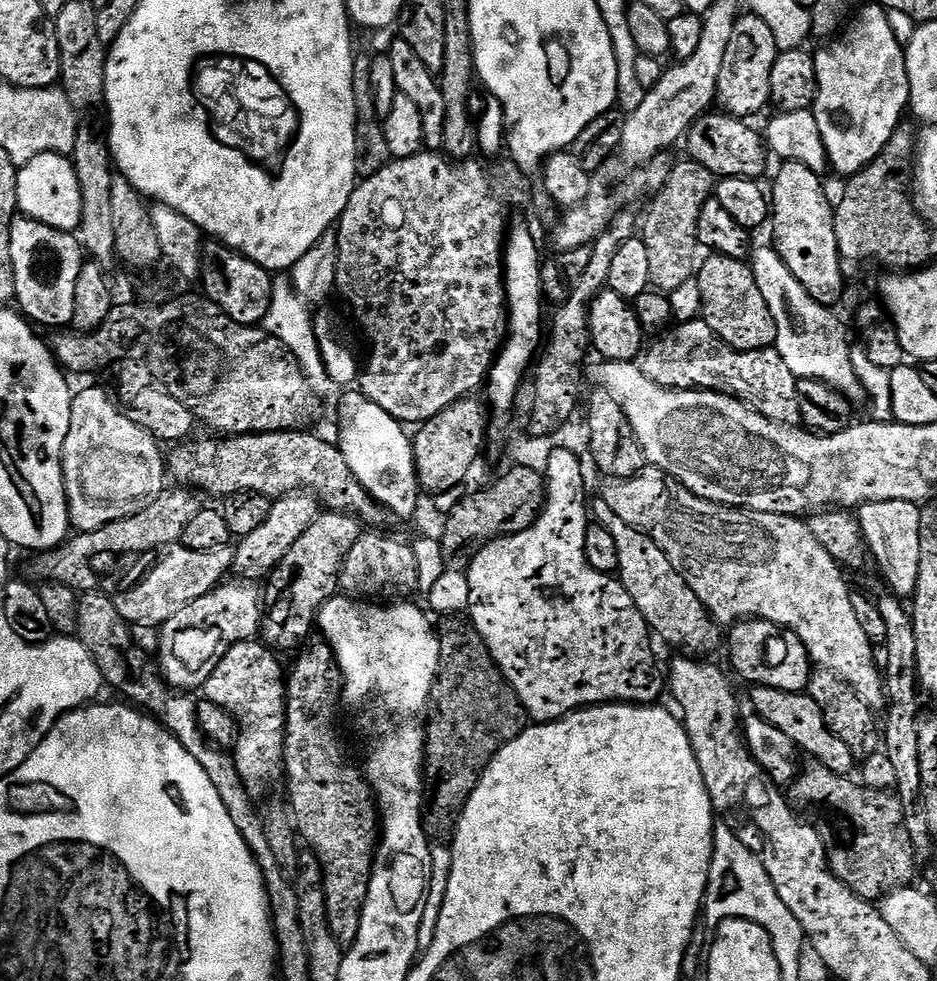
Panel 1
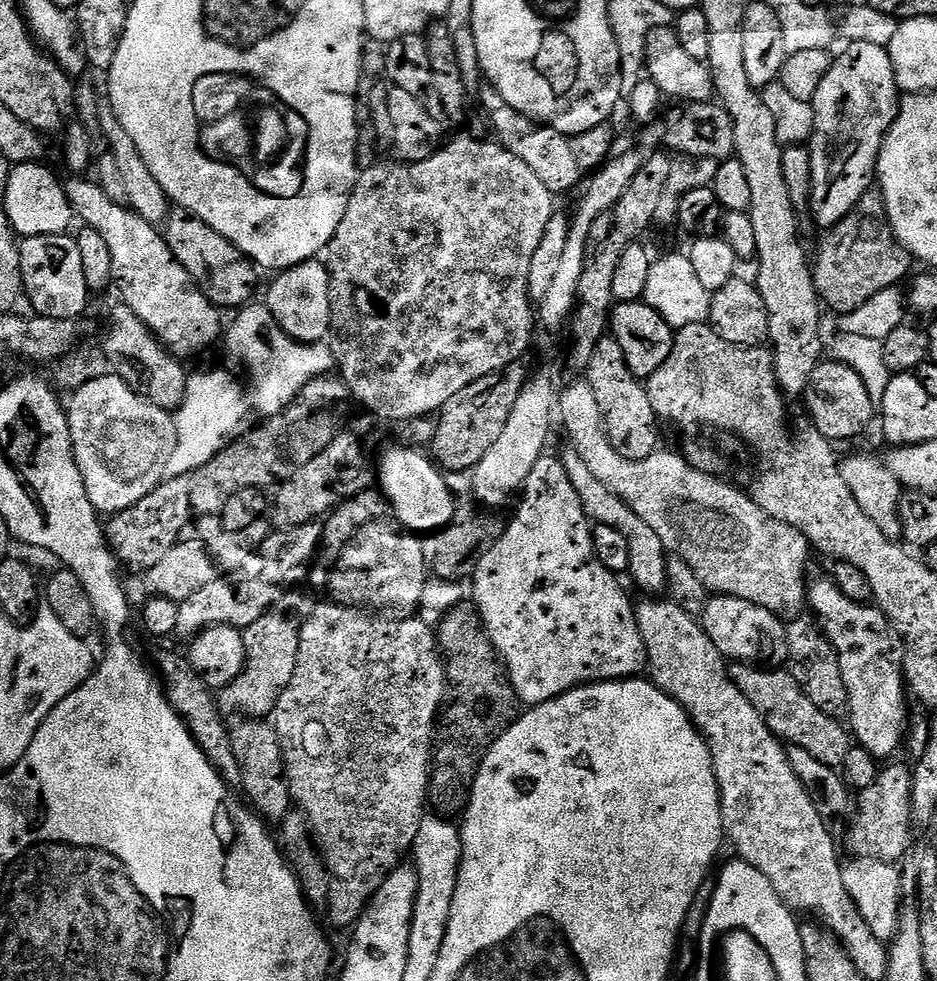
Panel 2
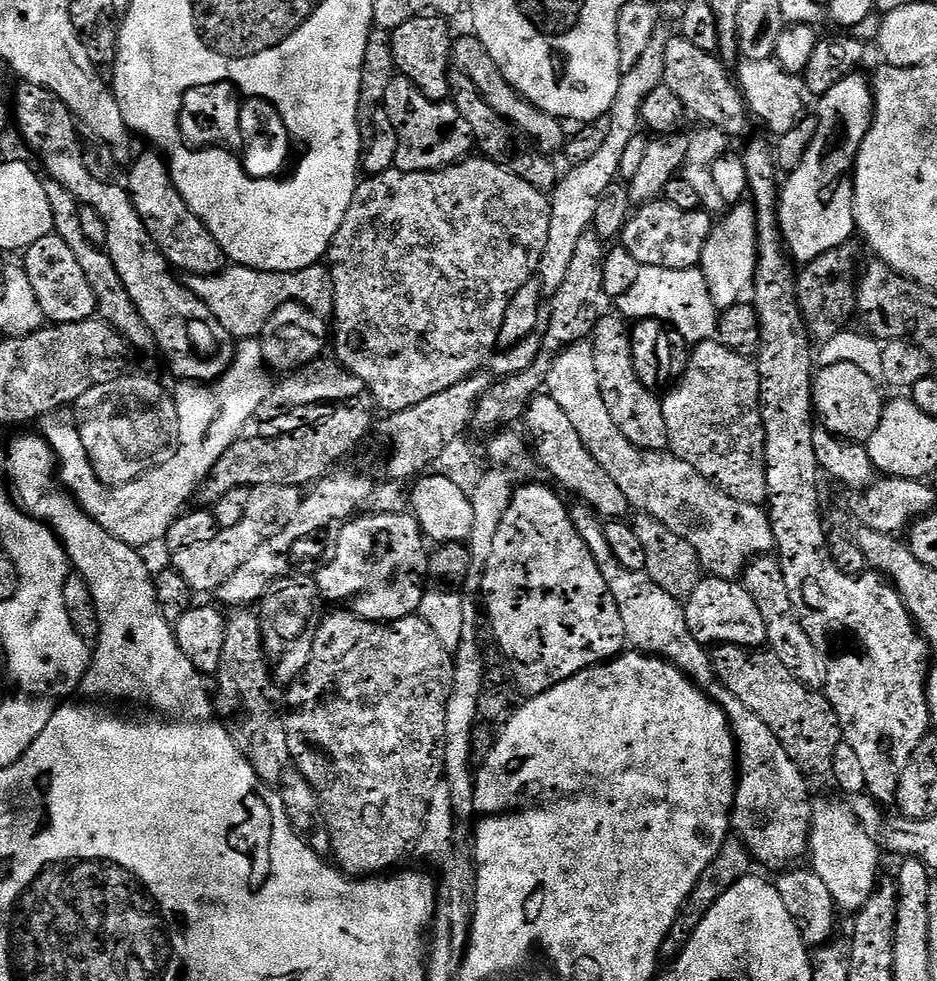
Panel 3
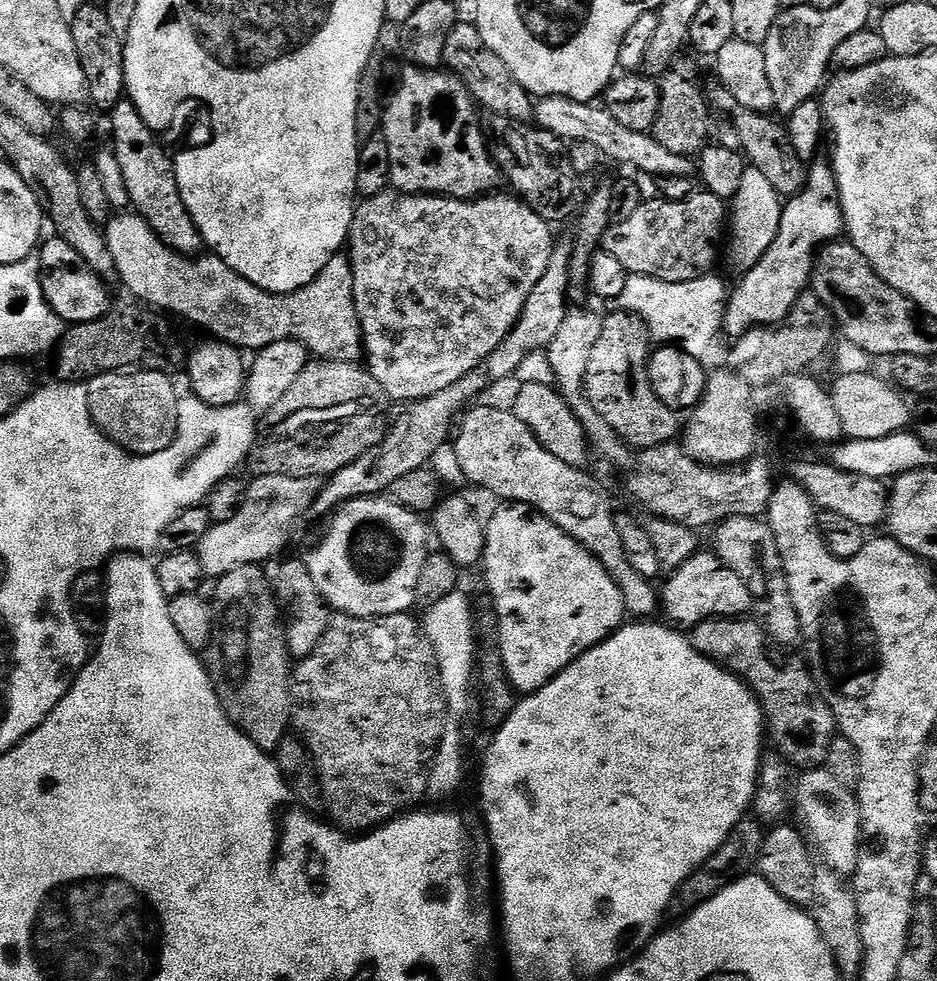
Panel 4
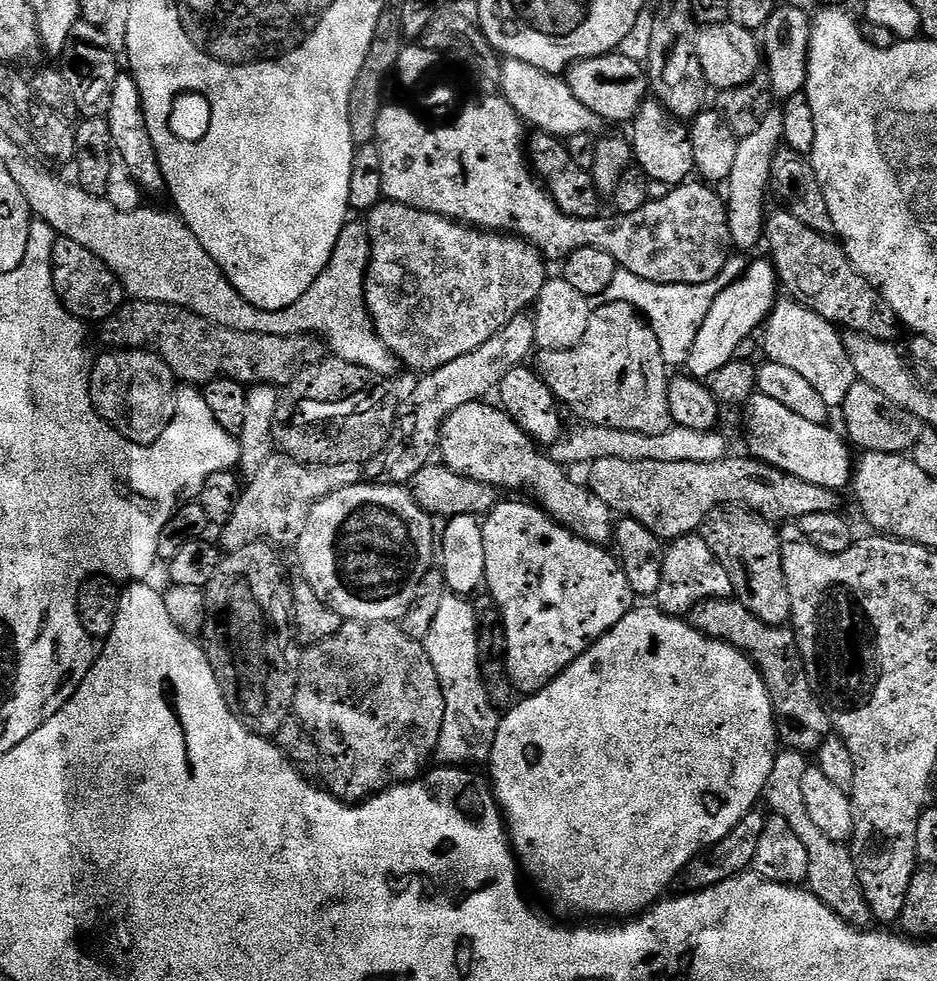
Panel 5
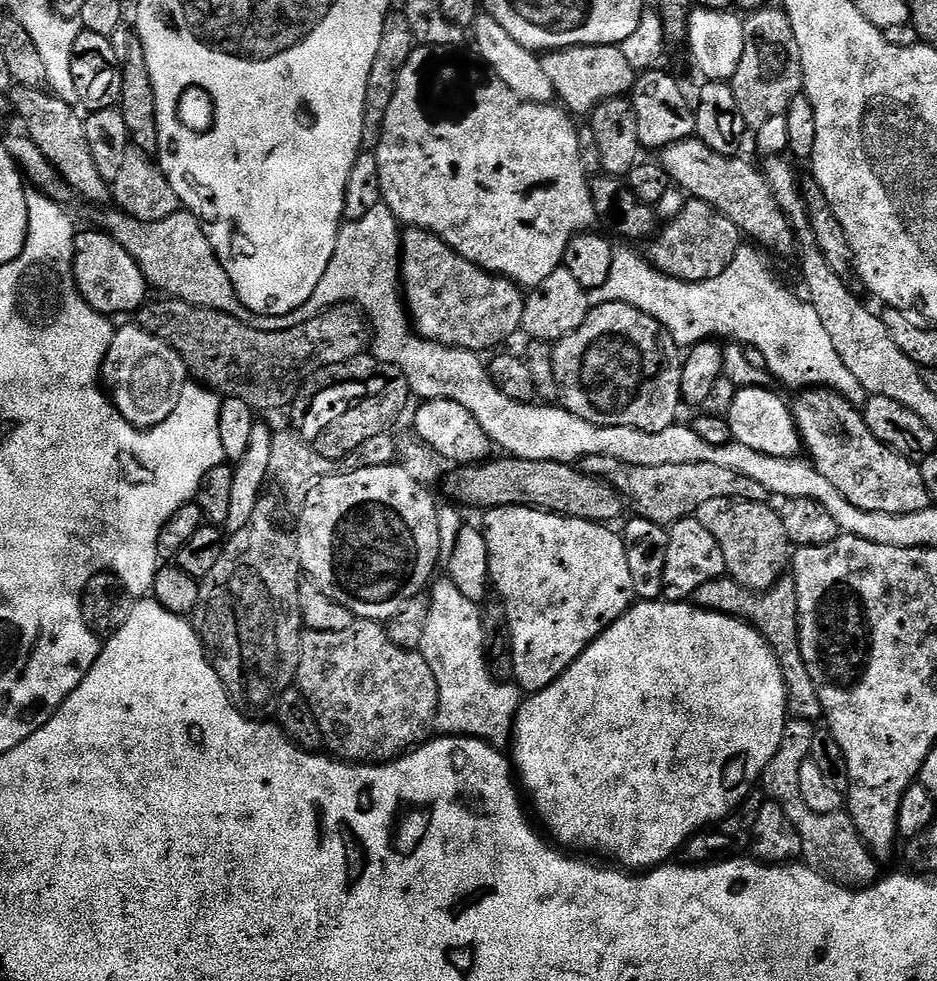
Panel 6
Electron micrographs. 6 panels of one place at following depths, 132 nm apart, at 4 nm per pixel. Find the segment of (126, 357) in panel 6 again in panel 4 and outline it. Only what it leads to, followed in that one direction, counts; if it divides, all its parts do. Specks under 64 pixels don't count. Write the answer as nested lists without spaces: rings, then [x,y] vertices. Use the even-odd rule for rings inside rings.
[[[121,370],[118,372],[104,372],[101,376],[94,376],[87,381],[90,414],[94,422],[118,446],[125,448],[133,456],[149,456],[158,454],[158,450],[166,450],[176,441],[176,431],[180,425],[181,397],[176,396],[176,388],[172,380],[160,370]]]

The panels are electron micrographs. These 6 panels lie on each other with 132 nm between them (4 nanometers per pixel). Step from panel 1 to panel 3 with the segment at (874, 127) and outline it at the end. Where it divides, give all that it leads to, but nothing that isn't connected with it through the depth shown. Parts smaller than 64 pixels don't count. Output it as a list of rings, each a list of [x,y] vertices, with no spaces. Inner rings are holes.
[[[853,74],[842,78],[838,86],[834,86],[822,97],[819,97],[818,130],[814,134],[814,142],[810,142],[810,150],[798,162],[793,172],[787,173],[780,189],[780,233],[788,251],[797,265],[803,266],[814,262],[822,254],[834,250],[838,246],[849,243],[857,235],[856,207],[854,206],[854,173],[856,159],[860,153],[862,142],[872,125],[874,111],[874,91],[869,77]]]

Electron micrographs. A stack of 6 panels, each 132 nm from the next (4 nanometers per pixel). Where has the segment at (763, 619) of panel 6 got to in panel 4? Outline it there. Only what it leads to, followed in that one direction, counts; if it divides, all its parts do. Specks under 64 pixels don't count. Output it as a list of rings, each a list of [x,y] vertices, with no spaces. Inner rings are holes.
[[[755,619],[707,620],[691,629],[690,639],[698,654],[739,676],[752,689],[764,712],[767,739],[791,767],[793,764],[796,770],[807,770],[827,761],[830,746],[838,736],[830,706],[821,698],[807,667],[795,668],[776,660],[768,635]]]

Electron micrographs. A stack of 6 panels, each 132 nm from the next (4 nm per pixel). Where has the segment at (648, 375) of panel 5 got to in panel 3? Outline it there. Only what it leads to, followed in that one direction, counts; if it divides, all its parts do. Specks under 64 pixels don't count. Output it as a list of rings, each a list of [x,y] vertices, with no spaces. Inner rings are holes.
[[[601,315],[590,343],[594,350],[594,366],[598,370],[602,402],[606,402],[610,418],[614,418],[614,426],[618,426],[618,430],[622,430],[622,434],[626,434],[634,446],[655,452],[665,451],[668,448],[668,431],[666,418],[662,414],[662,400],[653,389],[642,383],[634,370],[629,325],[619,315]]]

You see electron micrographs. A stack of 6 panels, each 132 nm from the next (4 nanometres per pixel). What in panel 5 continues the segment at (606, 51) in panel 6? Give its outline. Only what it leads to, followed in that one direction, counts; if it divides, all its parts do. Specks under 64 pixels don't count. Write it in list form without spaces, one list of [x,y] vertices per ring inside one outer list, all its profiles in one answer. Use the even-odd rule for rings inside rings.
[[[618,50],[606,56],[595,56],[589,60],[579,60],[566,73],[570,90],[574,90],[574,98],[584,106],[594,110],[606,122],[636,119],[640,107],[650,96],[650,85],[645,65],[634,58],[626,58]]]

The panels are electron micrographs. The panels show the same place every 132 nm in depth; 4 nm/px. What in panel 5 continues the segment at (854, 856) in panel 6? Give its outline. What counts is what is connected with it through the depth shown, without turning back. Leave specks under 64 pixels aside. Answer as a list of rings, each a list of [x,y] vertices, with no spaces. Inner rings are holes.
[[[777,751],[774,766],[770,769],[770,778],[766,778],[763,803],[772,807],[771,815],[786,818],[794,834],[798,834],[802,846],[806,846],[806,854],[810,858],[806,884],[811,892],[823,904],[830,906],[830,910],[834,910],[838,918],[842,918],[854,928],[867,929],[873,923],[872,911],[862,894],[849,845],[822,834],[822,830],[818,830],[818,825],[811,820],[810,813],[806,810],[806,802],[802,798],[802,774],[806,774],[809,766],[810,760],[805,753]]]

